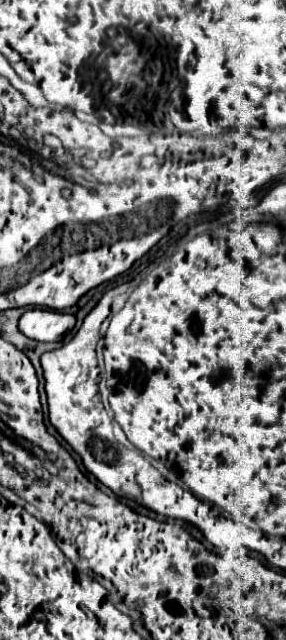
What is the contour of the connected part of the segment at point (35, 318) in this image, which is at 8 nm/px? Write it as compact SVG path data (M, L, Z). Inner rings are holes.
M29 309L19 319L19 331L35 341L61 341L75 325L71 313L47 311L47 309Z

